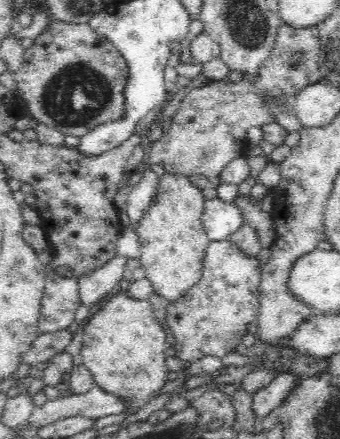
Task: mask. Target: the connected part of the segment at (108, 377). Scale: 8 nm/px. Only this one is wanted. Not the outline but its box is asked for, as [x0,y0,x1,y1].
[77,291,167,416]

